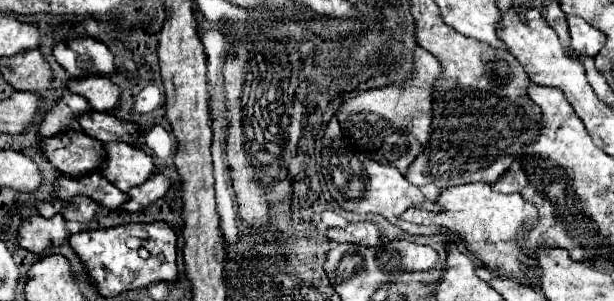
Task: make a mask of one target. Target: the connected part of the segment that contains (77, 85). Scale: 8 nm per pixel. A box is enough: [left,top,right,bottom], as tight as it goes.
[68,75,120,113]

